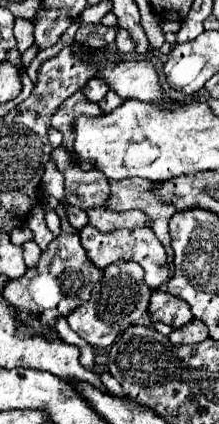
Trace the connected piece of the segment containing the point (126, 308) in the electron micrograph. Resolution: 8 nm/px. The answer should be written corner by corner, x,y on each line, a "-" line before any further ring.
118,261
104,269
104,277
94,285
88,303
82,303
68,315
68,325
86,339
94,349
106,349
130,325
134,325
146,311
152,291
144,285
144,271
134,261

